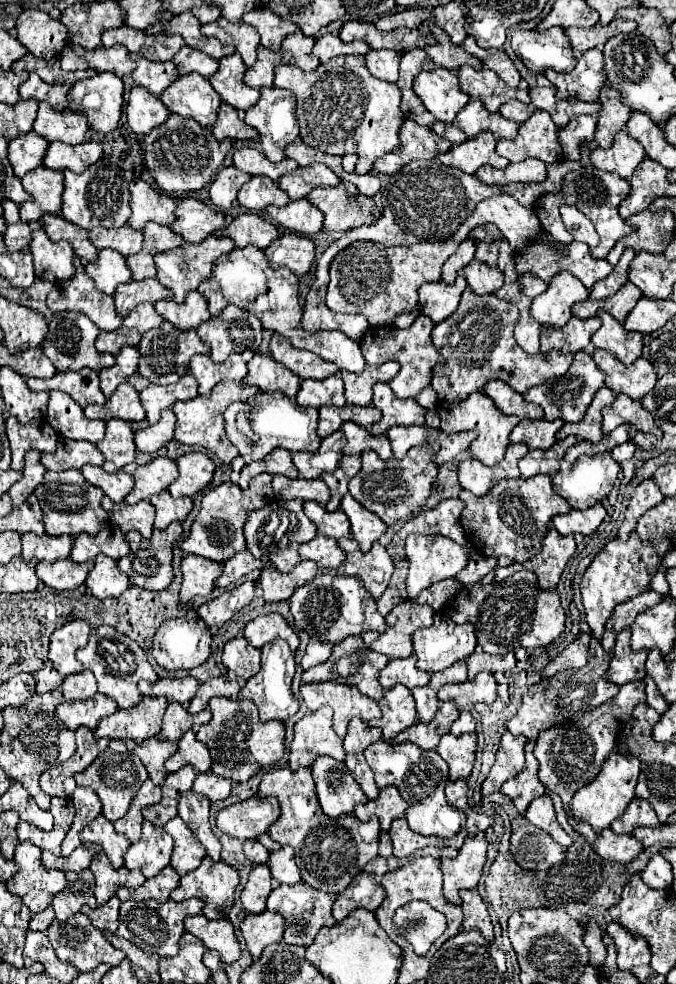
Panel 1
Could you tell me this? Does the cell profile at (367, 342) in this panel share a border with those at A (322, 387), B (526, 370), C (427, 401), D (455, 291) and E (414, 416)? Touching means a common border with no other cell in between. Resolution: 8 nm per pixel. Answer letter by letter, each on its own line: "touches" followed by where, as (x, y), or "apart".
A: apart
B: touches (433, 342)
C: touches (422, 389)
D: touches (428, 317)
E: touches (397, 394)

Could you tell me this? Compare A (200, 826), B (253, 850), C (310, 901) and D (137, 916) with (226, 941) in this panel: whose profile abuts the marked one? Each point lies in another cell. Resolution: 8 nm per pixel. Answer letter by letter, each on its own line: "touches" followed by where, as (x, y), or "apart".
A: apart
B: apart
C: apart
D: touches (186, 917)

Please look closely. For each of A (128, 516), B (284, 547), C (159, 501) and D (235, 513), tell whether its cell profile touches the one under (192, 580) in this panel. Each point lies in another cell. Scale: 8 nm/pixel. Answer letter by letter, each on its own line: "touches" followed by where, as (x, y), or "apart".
A: apart
B: apart
C: apart
D: touches (204, 557)

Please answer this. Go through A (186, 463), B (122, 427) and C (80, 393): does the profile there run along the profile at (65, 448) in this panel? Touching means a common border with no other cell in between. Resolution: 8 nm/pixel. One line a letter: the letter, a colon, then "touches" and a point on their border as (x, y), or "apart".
A: apart
B: touches (101, 453)
C: apart

